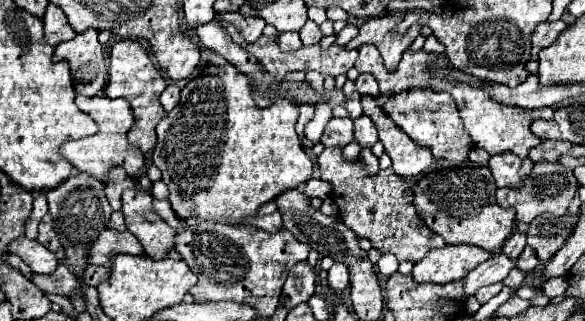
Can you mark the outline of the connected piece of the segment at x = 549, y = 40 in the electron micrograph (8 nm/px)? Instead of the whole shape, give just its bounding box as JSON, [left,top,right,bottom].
[526,21,568,75]

